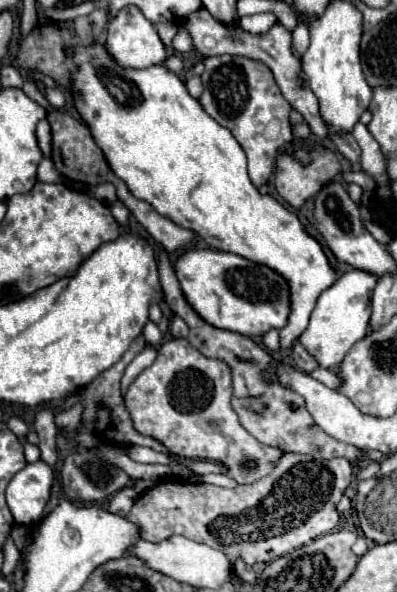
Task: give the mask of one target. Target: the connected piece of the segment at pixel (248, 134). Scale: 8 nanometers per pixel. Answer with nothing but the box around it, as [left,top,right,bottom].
[199,55,293,187]

